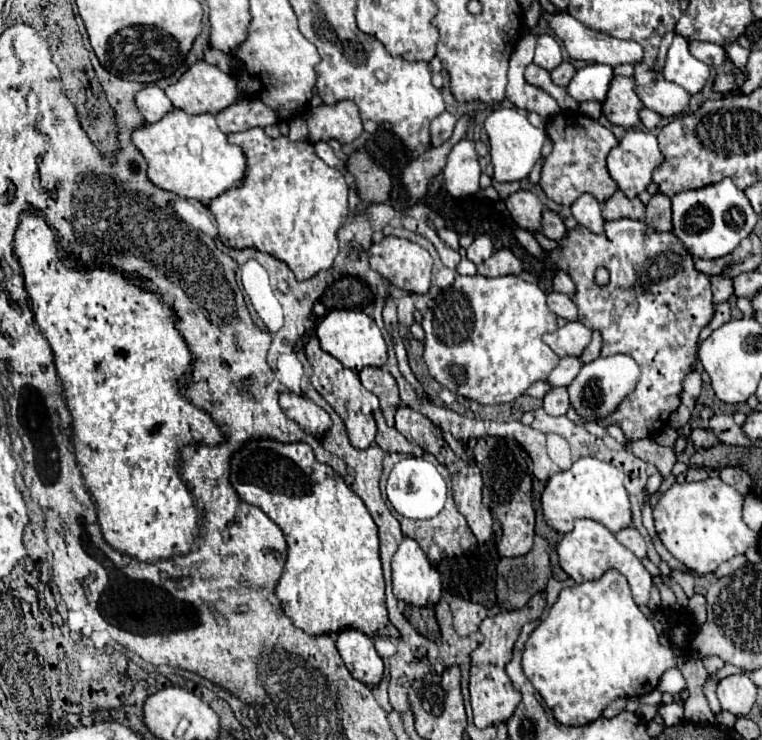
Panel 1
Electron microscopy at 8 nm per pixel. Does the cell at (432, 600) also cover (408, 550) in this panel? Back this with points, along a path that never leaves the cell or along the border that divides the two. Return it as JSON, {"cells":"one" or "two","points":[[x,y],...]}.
{"cells":"one","points":[[436,590],[424,582]]}

